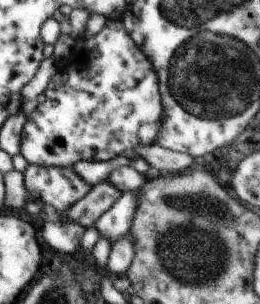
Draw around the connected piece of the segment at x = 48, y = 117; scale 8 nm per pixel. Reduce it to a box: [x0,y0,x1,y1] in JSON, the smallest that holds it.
[20,20,163,167]

